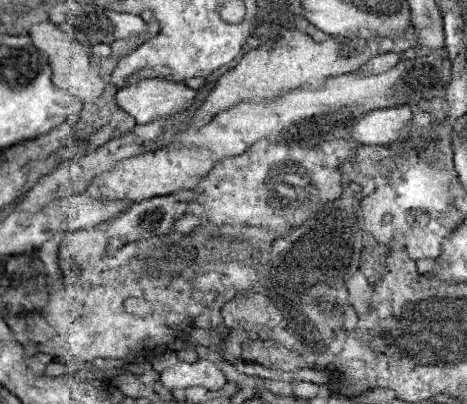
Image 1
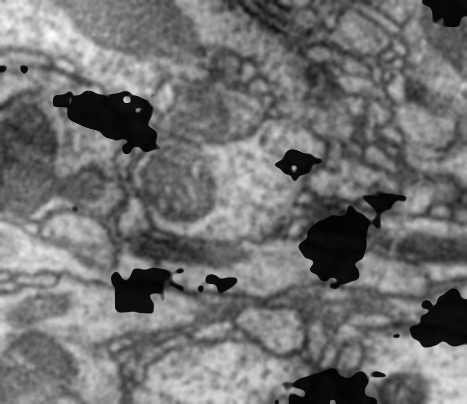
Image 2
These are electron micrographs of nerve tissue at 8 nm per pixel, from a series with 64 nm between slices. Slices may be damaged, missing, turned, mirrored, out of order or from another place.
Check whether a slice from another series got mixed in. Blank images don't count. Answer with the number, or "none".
none

